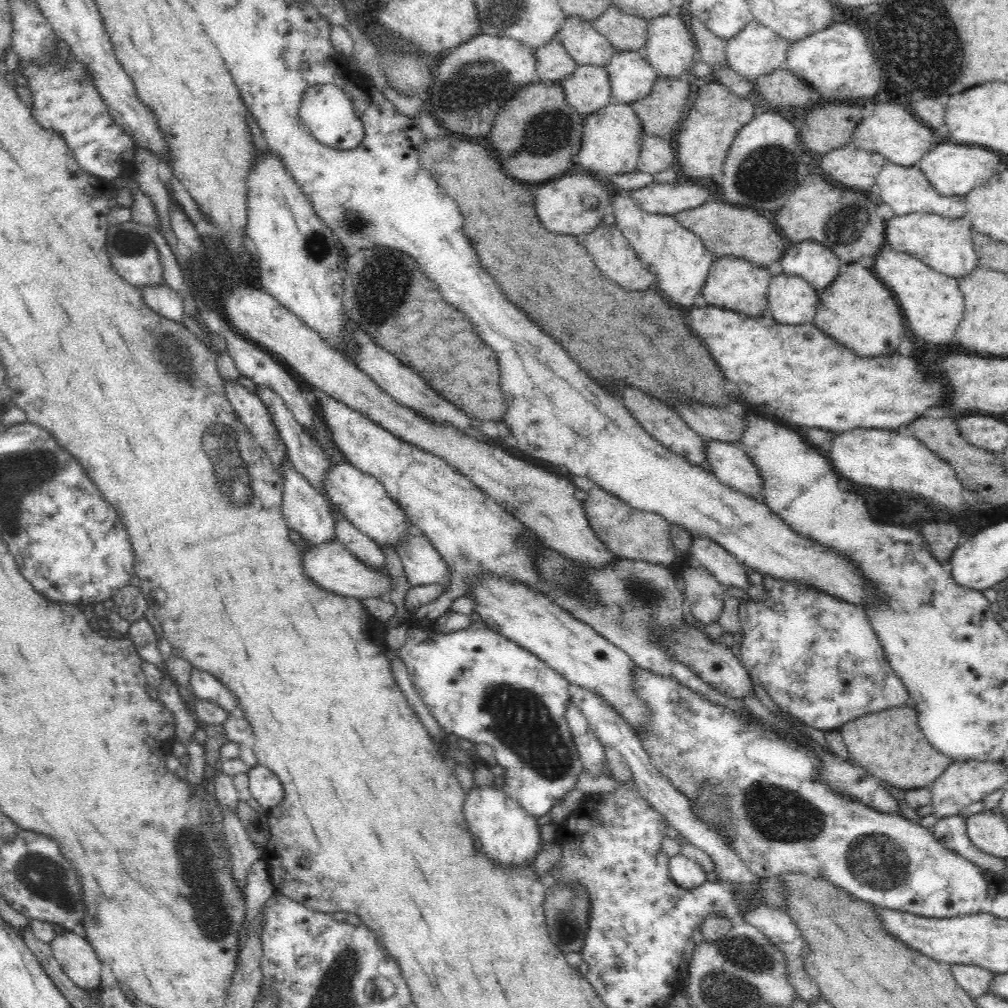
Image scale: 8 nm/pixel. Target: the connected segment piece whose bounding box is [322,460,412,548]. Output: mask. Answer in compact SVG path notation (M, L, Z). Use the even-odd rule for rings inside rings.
M347 460L337 464L331 463L330 470L324 474L322 485L326 489L325 496L328 496L330 503L336 506L336 510L340 511L360 532L369 536L380 548L383 544L396 547L400 538L404 538L404 534L408 532L408 526L412 526L404 510L388 496L384 485L376 478L352 466Z

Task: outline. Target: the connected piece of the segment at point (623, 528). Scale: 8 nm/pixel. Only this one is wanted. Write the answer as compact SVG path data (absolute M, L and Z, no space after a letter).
M596 484L589 485L588 496L582 503L594 534L620 559L646 561L665 567L676 562L678 554L676 554L669 524L659 514L631 508L627 502Z

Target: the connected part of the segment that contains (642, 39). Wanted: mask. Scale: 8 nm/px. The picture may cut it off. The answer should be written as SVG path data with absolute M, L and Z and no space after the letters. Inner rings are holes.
M610 6L592 23L608 39L615 52L643 50L647 39L648 19L632 16Z

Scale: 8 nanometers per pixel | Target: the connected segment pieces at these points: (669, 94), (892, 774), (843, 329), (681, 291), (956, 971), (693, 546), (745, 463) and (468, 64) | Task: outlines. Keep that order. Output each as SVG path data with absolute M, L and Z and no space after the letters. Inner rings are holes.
M659 77L648 96L631 104L640 119L643 134L671 134L684 117L682 111L688 102L688 96L690 85L684 77Z
M911 703L880 710L845 722L838 731L849 756L876 779L904 792L930 787L955 760L938 752L918 726L918 713Z
M859 262L841 263L838 276L818 293L820 306L813 324L821 332L862 358L880 358L898 352L902 336L906 336L905 319L892 291L871 268L862 267Z
M612 187L611 213L615 216L615 225L628 239L630 246L635 250L642 264L655 274L654 287L668 299L671 305L688 310L700 304L700 294L708 276L710 266L714 260L713 254L704 246L704 243L691 230L684 228L674 218L674 214L648 214L638 206L630 195L621 195L622 189Z
M953 964L951 973L956 982L973 1000L987 992L987 988L996 974L996 972L984 970L980 966L967 964Z
M705 536L691 538L689 555L694 556L704 569L716 577L722 587L748 591L750 584L746 577L745 565L740 564L717 542Z
M705 440L705 442L704 455L706 455L709 470L722 484L757 501L764 499L761 498L764 481L760 477L760 471L756 469L756 465L752 463L752 459L740 443L714 440Z
M482 32L451 49L448 55L438 61L434 73L435 77L429 88L430 93L426 94L428 109L433 117L449 130L449 133L466 138L487 135L491 131L493 120L502 105L511 100L516 91L523 86L539 82L534 49L527 48L521 42L508 36L492 36Z

